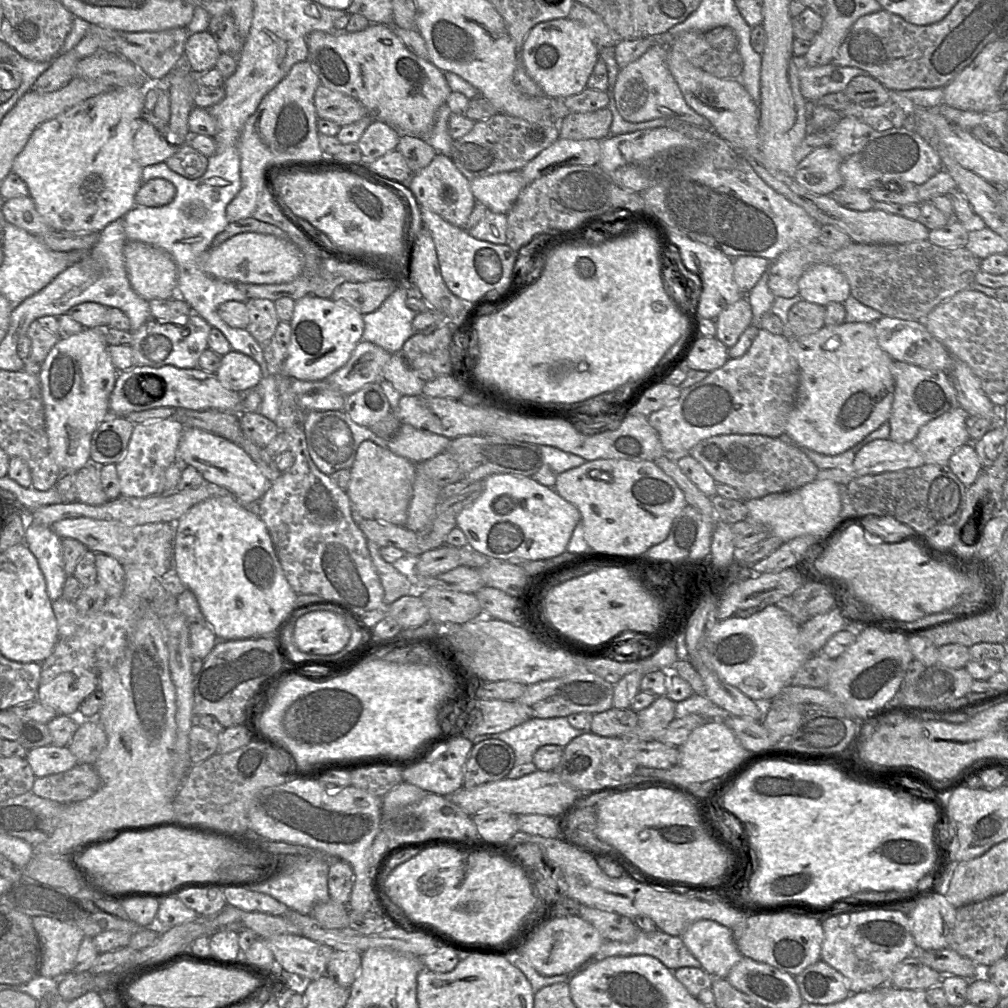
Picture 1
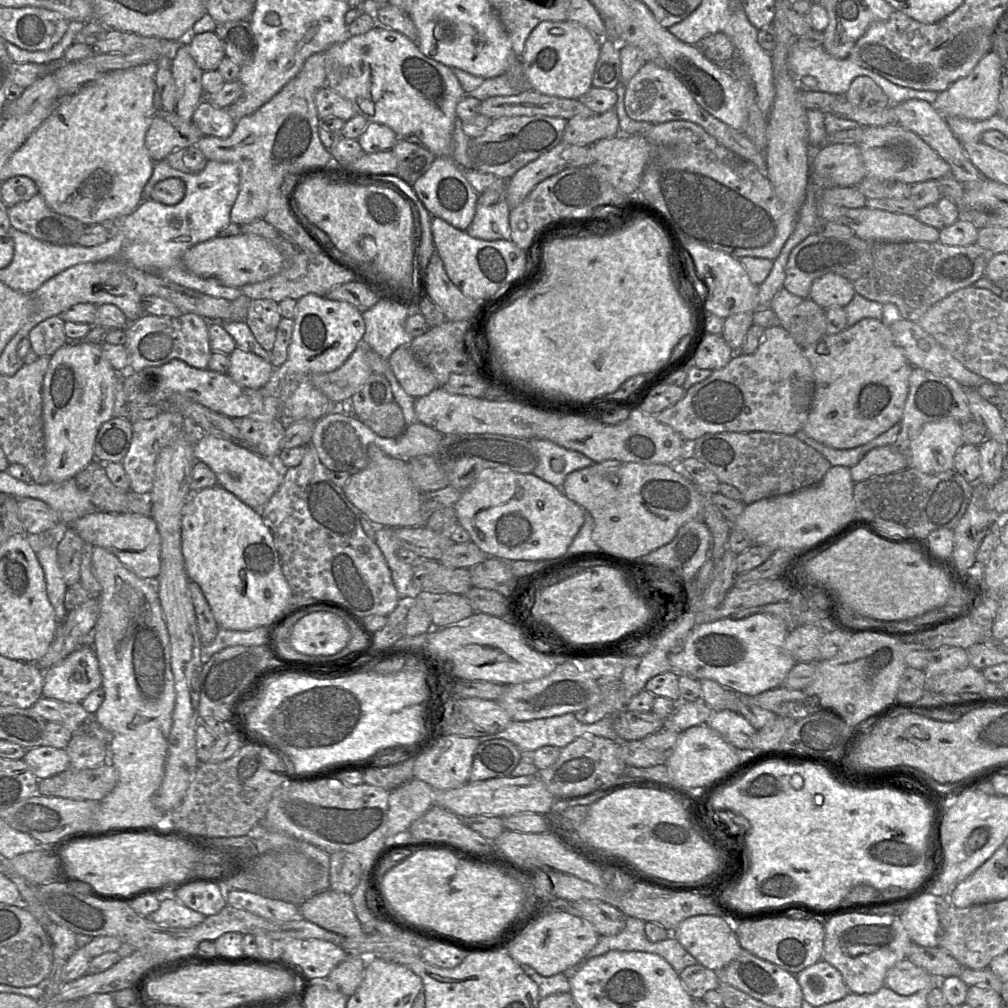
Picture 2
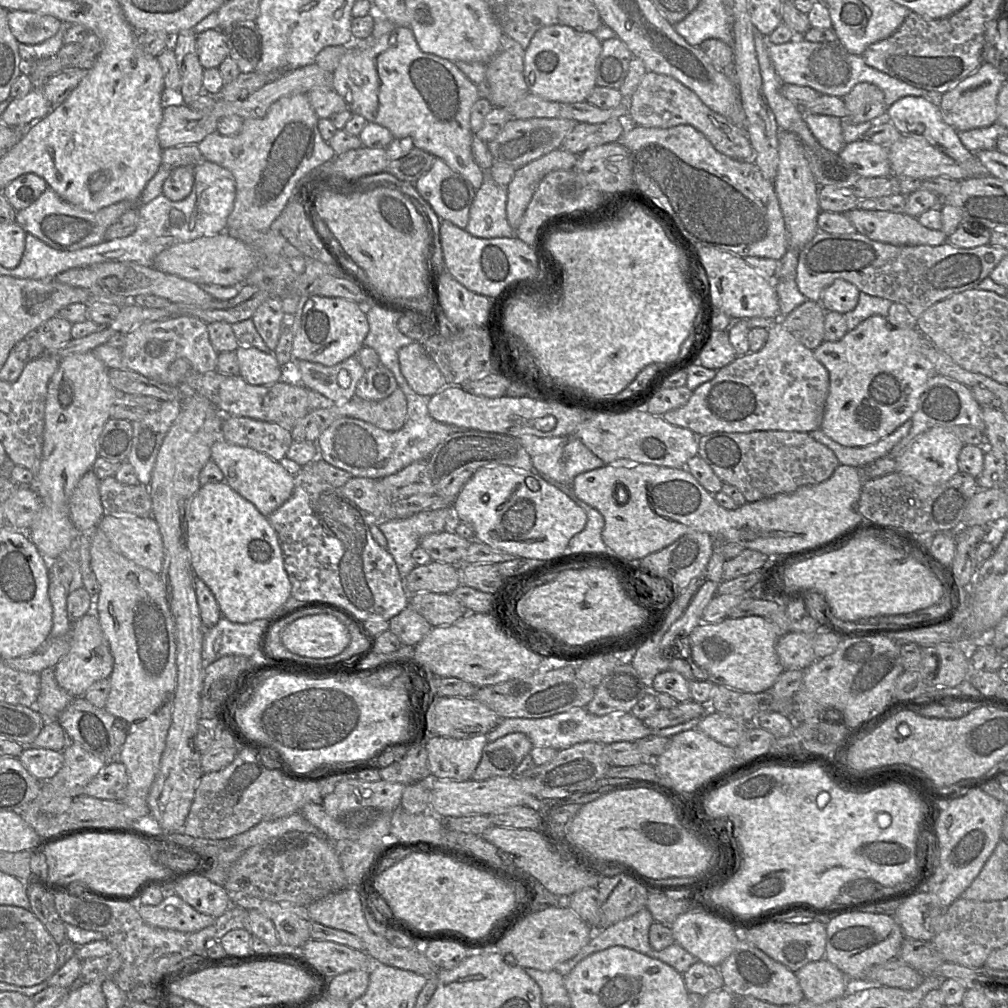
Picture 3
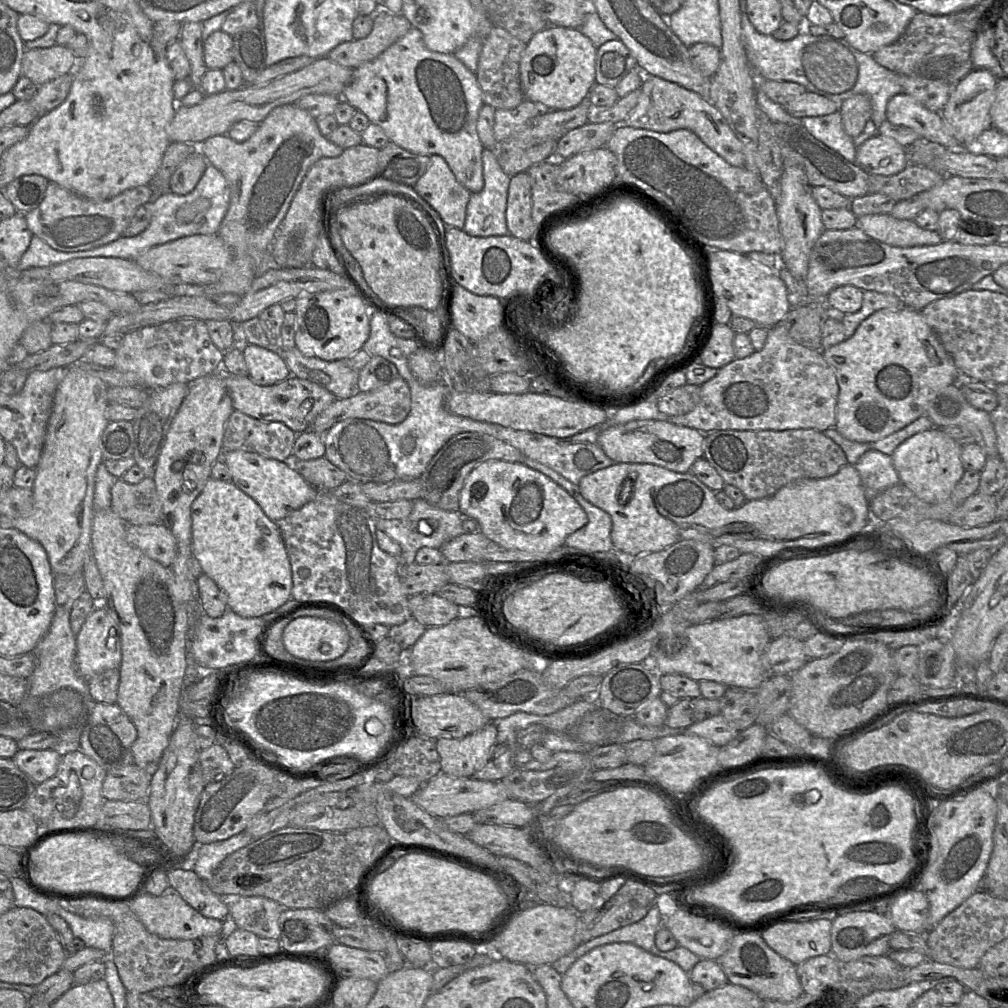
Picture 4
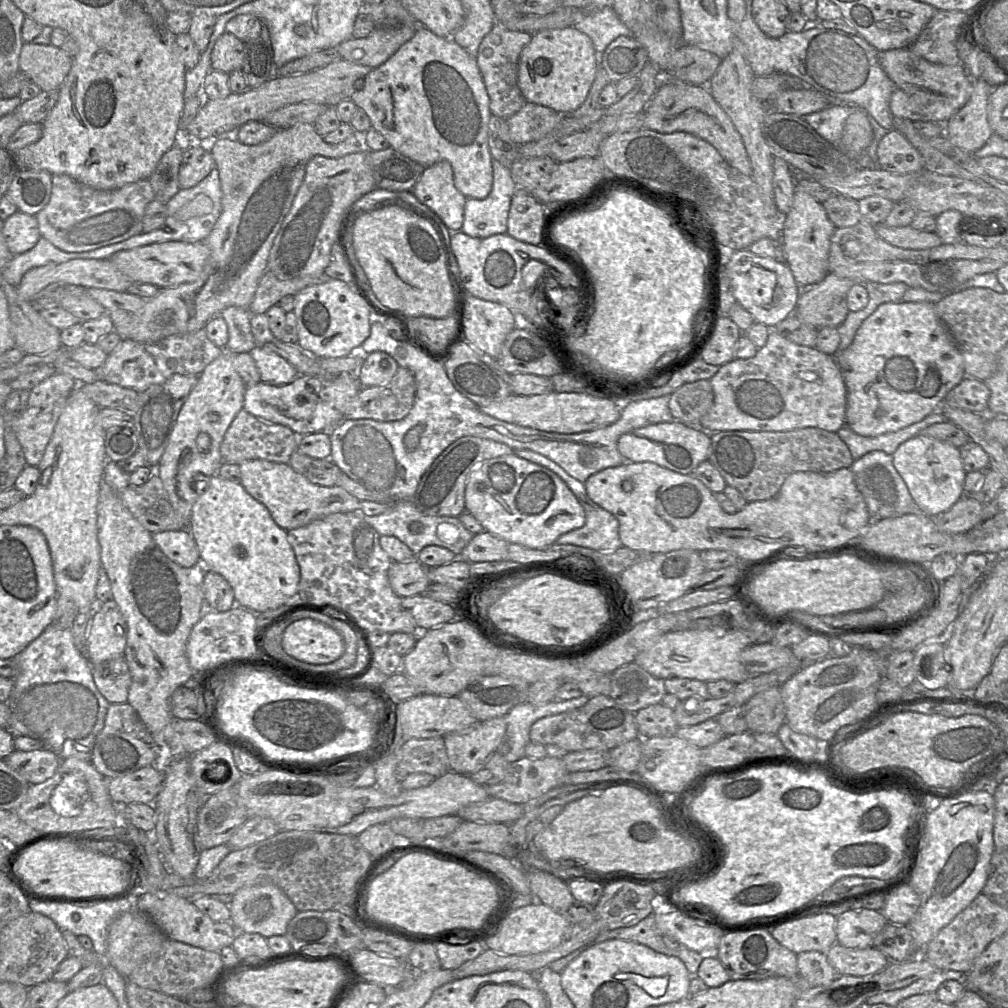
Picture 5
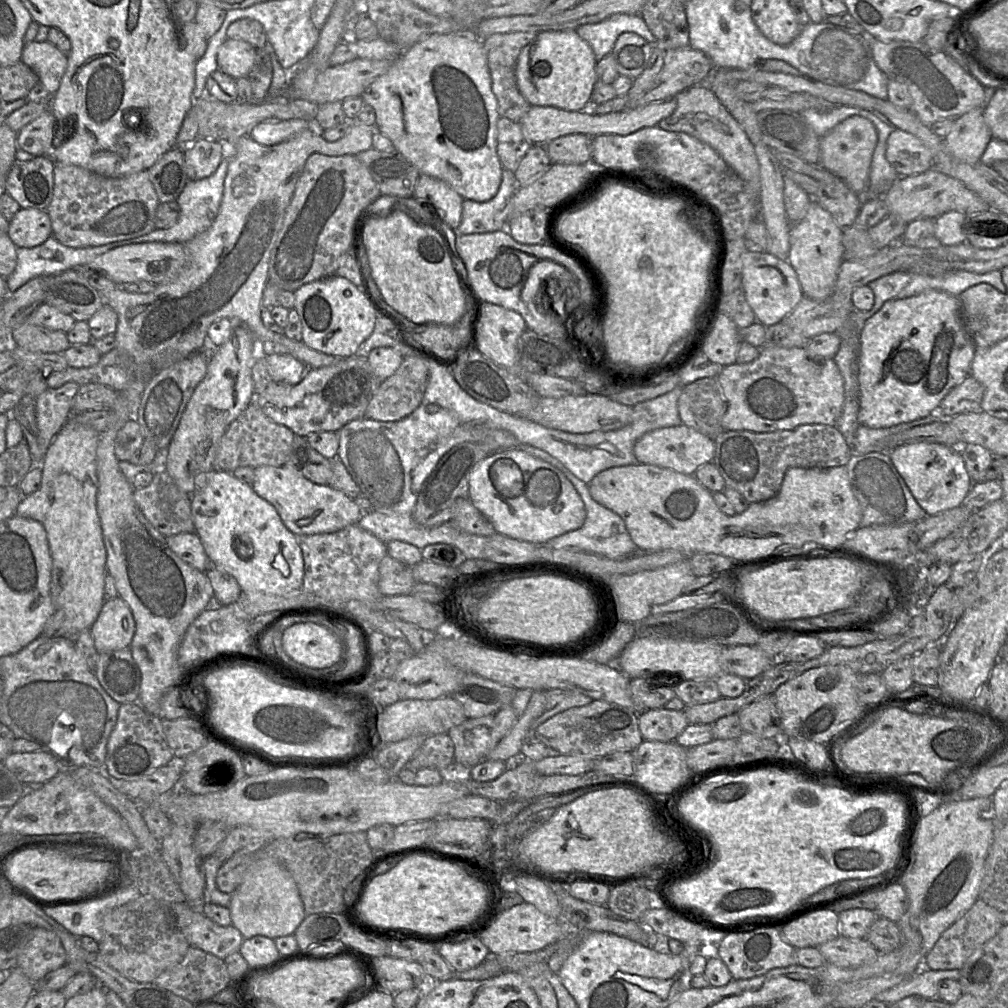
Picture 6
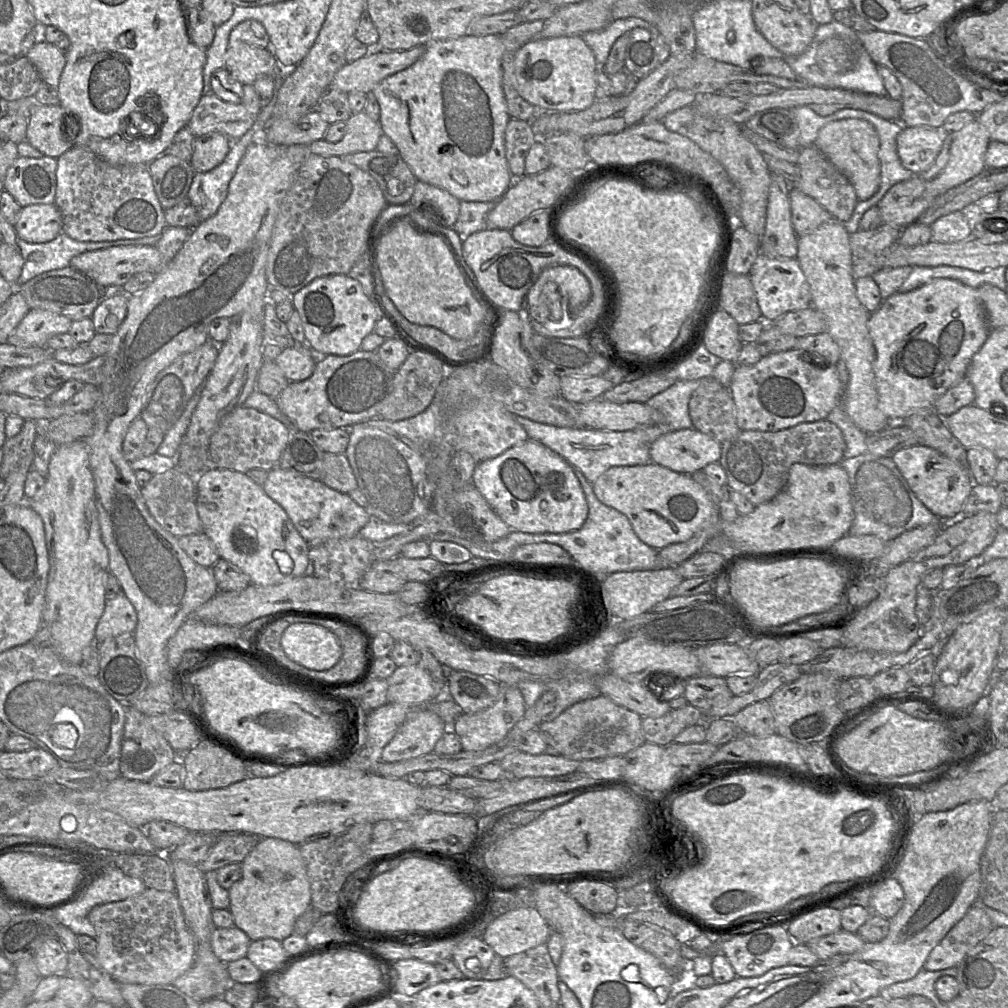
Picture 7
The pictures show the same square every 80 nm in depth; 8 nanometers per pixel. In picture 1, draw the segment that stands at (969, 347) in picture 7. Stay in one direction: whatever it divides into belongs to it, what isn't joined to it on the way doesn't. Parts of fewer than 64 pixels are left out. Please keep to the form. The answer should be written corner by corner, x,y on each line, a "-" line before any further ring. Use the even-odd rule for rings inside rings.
873,323
824,325
815,333
790,339
790,348
799,367
795,405
789,414
785,430
791,442
820,454
838,455
887,422
894,397
894,360
879,346

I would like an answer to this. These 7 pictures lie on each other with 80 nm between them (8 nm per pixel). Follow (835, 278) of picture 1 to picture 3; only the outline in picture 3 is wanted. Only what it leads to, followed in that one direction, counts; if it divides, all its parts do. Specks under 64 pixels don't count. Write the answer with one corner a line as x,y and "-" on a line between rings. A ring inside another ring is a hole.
837,279
823,290
820,303
826,312
845,314
856,307
859,294
860,290
854,284

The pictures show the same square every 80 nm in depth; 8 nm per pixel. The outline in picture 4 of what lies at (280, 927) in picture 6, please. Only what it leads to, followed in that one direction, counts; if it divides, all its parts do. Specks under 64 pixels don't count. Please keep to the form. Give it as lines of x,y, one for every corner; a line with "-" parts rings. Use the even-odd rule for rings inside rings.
241,896
238,901
229,904
230,915
223,921
223,939
237,928
250,931
259,938
279,939
281,934
279,916
286,908
266,897

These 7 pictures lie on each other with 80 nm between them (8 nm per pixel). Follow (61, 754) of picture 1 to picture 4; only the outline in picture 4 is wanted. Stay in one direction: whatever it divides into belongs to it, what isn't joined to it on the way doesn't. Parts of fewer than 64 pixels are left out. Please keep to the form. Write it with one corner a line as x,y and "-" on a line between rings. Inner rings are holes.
18,750
12,760
37,785
55,775
62,756
55,750

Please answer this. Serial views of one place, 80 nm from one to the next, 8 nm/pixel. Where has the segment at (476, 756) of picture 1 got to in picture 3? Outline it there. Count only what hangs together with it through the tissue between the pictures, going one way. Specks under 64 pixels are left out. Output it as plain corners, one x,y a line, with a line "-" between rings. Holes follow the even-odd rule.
521,732
510,733
488,742
471,779
482,781
491,777
512,775
532,748
528,736

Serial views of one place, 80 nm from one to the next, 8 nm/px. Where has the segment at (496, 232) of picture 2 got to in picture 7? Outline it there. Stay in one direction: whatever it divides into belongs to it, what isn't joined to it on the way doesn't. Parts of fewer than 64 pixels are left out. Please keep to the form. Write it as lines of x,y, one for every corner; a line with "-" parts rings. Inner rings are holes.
497,201
489,202
460,202
460,212
454,224
454,230
461,236
467,237
487,228
487,214
496,206

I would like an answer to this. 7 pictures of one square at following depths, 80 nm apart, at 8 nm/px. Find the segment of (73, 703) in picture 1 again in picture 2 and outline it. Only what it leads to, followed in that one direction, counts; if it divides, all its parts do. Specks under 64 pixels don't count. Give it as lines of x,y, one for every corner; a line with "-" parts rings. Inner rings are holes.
84,645
58,664
44,671
42,697
67,703
81,703
92,691
101,687
102,675
93,646

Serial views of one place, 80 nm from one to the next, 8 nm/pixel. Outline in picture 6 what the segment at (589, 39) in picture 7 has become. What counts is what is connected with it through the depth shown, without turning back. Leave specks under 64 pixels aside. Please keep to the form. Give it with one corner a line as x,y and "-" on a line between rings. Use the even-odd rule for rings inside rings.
615,14
598,23
581,25
576,32
591,46
597,61
611,54
616,40
624,32
636,33
653,47
656,45
656,38
639,14

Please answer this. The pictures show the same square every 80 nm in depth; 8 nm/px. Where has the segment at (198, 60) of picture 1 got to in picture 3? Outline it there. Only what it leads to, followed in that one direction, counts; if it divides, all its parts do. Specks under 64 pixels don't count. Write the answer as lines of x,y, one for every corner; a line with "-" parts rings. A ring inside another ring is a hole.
210,29
196,35
197,54
204,70
218,68
229,57
225,34
220,29

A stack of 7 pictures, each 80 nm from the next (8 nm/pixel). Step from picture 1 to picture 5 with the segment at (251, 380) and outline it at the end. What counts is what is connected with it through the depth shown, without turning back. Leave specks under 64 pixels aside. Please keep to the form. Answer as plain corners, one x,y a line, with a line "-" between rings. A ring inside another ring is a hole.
257,345
249,353
259,370
261,382
271,385
285,385
299,374
283,357

